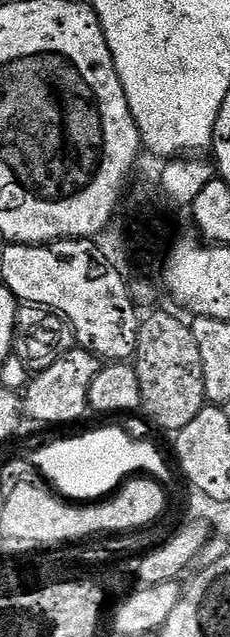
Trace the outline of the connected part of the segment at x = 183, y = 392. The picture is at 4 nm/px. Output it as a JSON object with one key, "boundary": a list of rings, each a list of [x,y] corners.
{"boundary":[[[151,313],[148,317],[144,316],[139,326],[139,341],[135,345],[133,364],[135,366],[137,379],[141,383],[141,399],[143,400],[141,406],[142,412],[147,412],[147,417],[153,424],[160,425],[163,429],[178,431],[185,428],[187,424],[193,422],[194,417],[197,416],[205,406],[207,392],[205,391],[205,371],[203,370],[203,364],[201,363],[201,351],[197,351],[197,339],[193,339],[193,331],[186,320],[183,322],[181,318],[174,317],[171,313]]]}

